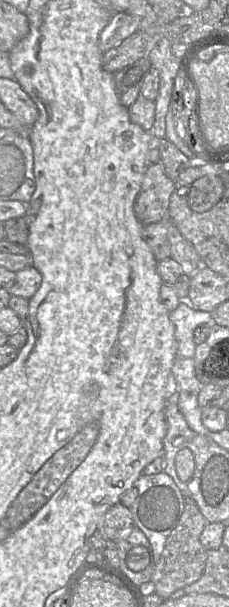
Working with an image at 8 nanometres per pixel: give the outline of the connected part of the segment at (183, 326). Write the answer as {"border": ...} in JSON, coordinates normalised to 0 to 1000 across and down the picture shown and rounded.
{"border":[[[790,496],[764,511],[738,514],[738,526],[764,540],[773,590],[843,590],[860,570],[847,545],[882,534],[930,532],[921,514],[852,511],[817,496]]]}

